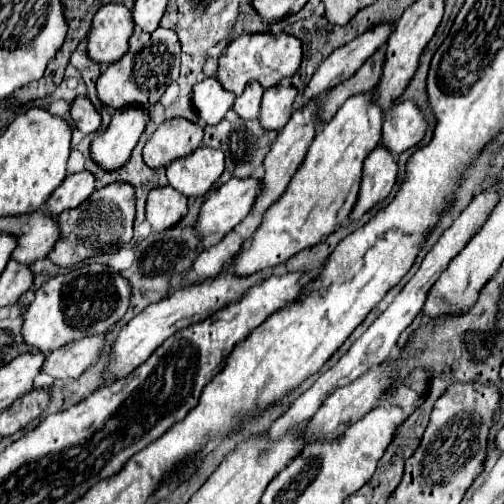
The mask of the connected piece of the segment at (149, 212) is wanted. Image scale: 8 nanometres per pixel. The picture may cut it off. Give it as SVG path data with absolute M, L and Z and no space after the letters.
M170 185L158 187L148 195L146 203L146 219L152 225L154 233L162 233L170 229L186 215L186 197L176 193Z

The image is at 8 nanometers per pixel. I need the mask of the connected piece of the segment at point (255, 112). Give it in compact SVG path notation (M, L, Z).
M258 81L248 83L244 93L236 99L236 105L232 107L240 117L244 119L258 119L260 115L260 97L264 93L264 87Z

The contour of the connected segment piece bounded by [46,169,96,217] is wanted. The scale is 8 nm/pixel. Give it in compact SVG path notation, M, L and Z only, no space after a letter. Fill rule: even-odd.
M80 171L74 175L68 175L62 185L52 193L52 197L46 201L46 211L52 217L58 217L62 211L78 207L84 199L92 195L96 189L96 177L92 171Z

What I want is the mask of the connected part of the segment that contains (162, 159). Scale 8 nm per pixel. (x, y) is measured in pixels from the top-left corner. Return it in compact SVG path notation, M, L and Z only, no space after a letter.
M182 117L164 121L144 147L146 165L156 169L166 167L178 157L186 157L188 153L200 147L204 137L202 133L204 127L200 123L192 123Z

